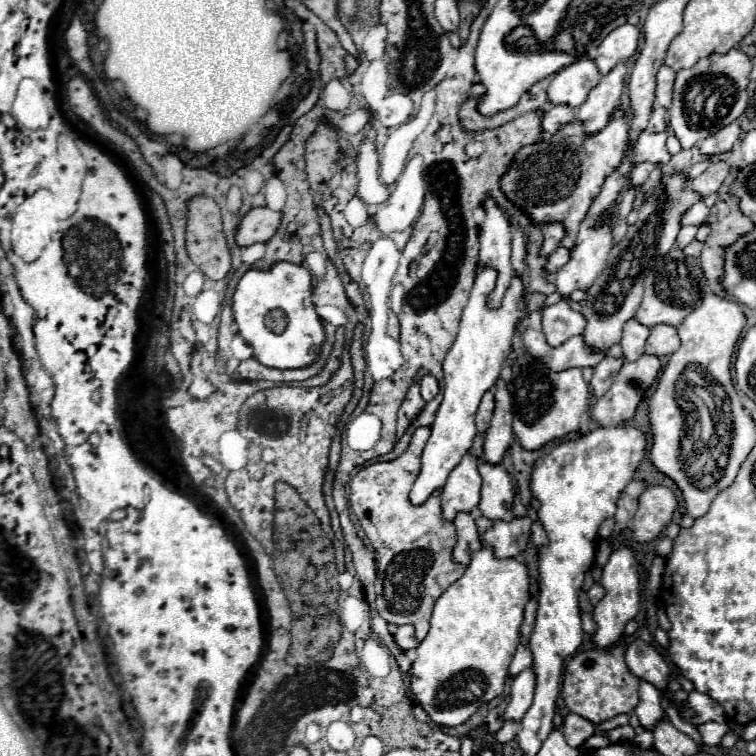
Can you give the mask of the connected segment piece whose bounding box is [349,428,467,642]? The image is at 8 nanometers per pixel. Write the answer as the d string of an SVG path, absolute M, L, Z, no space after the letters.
M417 428L407 450L399 458L361 468L359 474L353 476L349 492L351 510L375 548L377 612L391 624L413 624L419 642L429 632L435 600L439 600L439 596L467 570L465 564L455 564L455 560L451 560L451 552L455 550L455 524L443 518L441 490L421 506L409 500L413 482L419 476L421 452L427 444L427 436L431 436L429 428Z

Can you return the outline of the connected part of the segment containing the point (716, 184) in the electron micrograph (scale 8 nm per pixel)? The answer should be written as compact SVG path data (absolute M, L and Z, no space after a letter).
M715 162L715 164L711 164L709 170L705 170L701 176L697 176L691 182L691 186L701 196L707 196L707 194L717 192L721 188L721 184L727 178L727 174L729 174L729 164L727 162Z

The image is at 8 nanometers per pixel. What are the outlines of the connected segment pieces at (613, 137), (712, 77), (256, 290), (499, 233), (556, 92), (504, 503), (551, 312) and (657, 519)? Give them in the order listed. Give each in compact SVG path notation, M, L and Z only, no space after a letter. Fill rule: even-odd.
M619 110L613 112L607 128L597 136L585 136L581 122L565 124L551 138L543 138L537 144L525 146L517 152L509 172L501 178L501 188L507 198L525 210L535 224L561 220L567 228L567 236L561 246L571 248L577 228L585 218L593 198L599 194L603 180L619 166L627 148L627 120Z
M733 48L727 54L705 56L695 66L677 72L673 104L669 112L671 130L675 132L683 148L701 144L707 136L743 116L747 108L747 80L751 68L751 58L743 50Z
M279 262L271 270L249 270L239 280L237 290L233 294L235 322L239 326L239 334L253 348L255 358L263 366L295 370L307 368L317 360L317 346L323 346L325 342L325 328L319 314L315 312L311 294L311 274L303 266L291 262ZM273 310L281 310L285 314L287 324L281 332L273 332L269 326L269 314Z
M495 198L483 202L485 220L479 230L479 264L499 270L497 286L489 296L489 306L497 308L511 278L511 222Z
M589 58L577 60L575 64L569 64L567 68L559 70L551 84L549 84L549 102L551 104L569 104L569 106L581 106L583 100L587 100L587 92L599 84L601 72L595 68L595 62Z
M487 462L479 464L479 474L483 480L481 502L477 510L489 520L513 520L513 480L503 466L491 466Z
M563 300L543 310L543 334L547 338L547 344L555 348L567 342L571 336L583 334L585 326L587 318Z
M651 486L639 498L639 508L633 518L631 536L635 542L655 540L667 528L677 510L677 496L669 488Z

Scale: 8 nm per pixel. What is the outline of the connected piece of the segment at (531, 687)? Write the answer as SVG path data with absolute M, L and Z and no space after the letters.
M527 668L513 678L511 702L505 710L505 720L521 720L533 702L533 694L535 694L535 672L533 668Z

